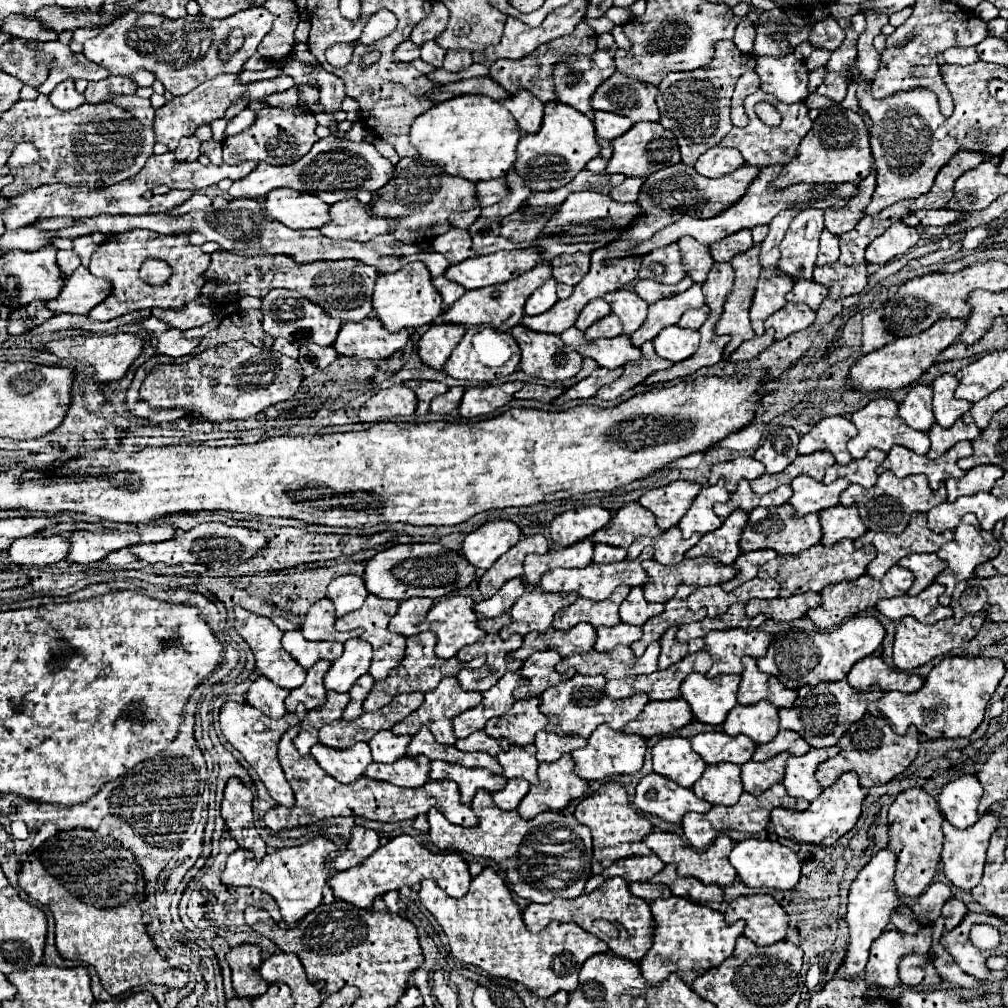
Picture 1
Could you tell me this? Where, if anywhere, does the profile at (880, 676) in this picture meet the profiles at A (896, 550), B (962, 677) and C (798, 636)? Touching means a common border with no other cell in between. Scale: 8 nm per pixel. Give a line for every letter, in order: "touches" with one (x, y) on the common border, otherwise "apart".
A: apart
B: touches (904, 692)
C: touches (858, 662)

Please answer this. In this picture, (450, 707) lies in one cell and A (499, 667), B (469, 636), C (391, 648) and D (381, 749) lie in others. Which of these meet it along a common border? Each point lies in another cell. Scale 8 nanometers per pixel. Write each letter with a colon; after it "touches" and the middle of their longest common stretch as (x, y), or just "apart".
A: touches (467, 689)
B: apart
C: apart
D: touches (401, 734)

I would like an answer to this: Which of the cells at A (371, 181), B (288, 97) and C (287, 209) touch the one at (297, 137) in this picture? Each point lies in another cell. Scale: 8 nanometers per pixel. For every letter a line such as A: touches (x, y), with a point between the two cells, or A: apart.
A: touches (290, 163)
B: touches (283, 107)
C: apart

